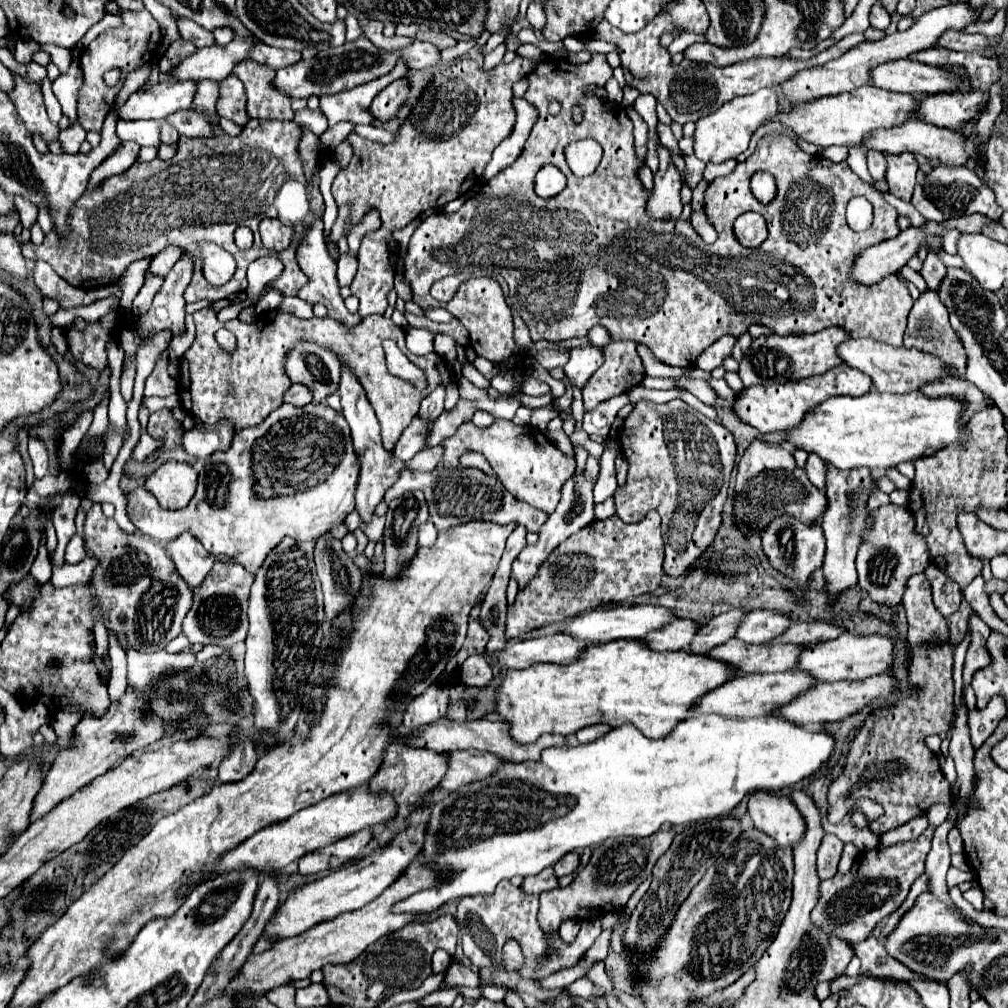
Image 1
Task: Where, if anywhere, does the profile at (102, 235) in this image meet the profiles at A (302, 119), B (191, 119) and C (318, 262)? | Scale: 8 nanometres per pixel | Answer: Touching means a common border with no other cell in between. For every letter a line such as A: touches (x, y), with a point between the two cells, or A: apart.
A: touches (296, 124)
B: touches (200, 137)
C: touches (298, 262)

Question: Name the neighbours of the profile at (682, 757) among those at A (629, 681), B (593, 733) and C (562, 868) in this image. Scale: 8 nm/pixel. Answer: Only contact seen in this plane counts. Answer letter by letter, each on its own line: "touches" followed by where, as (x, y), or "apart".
A: touches (651, 737)
B: touches (596, 739)
C: touches (564, 855)

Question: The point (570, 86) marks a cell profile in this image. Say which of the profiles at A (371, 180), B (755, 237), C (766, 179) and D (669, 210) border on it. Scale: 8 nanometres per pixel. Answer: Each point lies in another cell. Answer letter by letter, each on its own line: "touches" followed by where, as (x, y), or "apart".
A: touches (530, 70)
B: touches (765, 224)
C: touches (754, 194)
D: touches (657, 217)

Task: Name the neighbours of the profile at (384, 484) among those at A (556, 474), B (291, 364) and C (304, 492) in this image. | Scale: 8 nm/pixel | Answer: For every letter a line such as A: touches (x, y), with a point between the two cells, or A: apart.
A: touches (441, 453)
B: touches (339, 377)
C: touches (356, 456)

